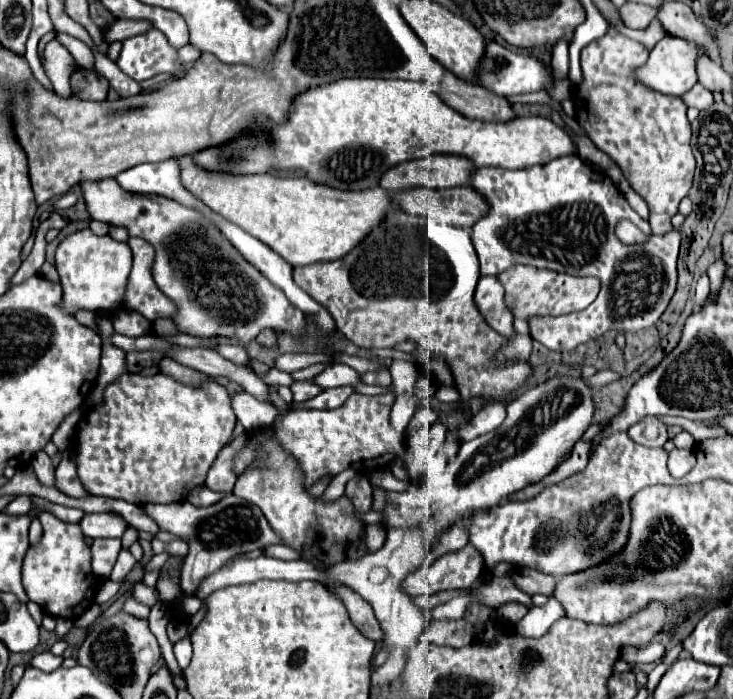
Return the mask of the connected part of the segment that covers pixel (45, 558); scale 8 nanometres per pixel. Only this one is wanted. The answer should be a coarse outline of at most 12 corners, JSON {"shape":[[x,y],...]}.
{"shape":[[40,513],[24,589],[58,617],[94,601],[80,525]]}

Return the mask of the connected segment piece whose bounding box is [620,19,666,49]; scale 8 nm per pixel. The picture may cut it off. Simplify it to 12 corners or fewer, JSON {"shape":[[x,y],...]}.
{"shape":[[654,19],[646,29],[620,27],[632,39],[652,49],[664,35],[664,27]]}

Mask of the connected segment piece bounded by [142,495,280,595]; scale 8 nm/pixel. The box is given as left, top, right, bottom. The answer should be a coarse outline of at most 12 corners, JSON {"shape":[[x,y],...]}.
{"shape":[[236,495],[210,507],[144,503],[188,543],[180,587],[196,593],[230,557],[280,543]]}

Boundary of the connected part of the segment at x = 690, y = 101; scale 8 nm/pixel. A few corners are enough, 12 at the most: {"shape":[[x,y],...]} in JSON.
{"shape":[[696,83],[682,99],[688,107],[708,109],[712,93]]}

